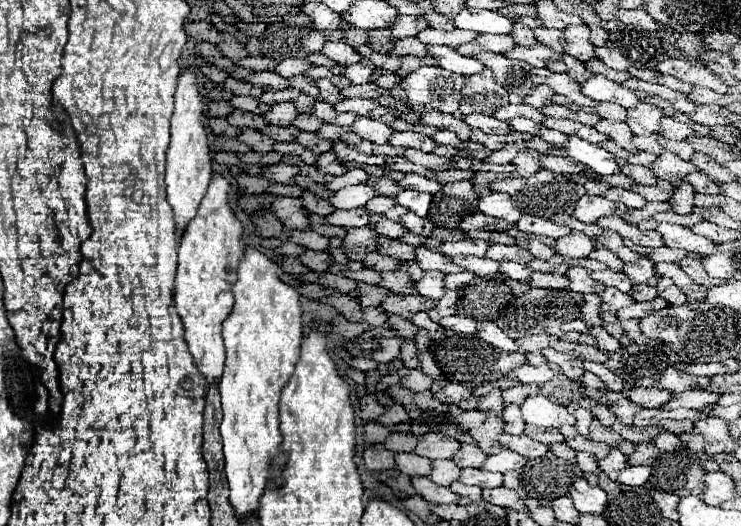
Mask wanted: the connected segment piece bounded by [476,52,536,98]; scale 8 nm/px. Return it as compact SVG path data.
M482 52L476 56L482 60L484 66L488 66L494 72L494 78L510 92L516 94L518 98L526 98L534 90L534 82L530 80L530 64L522 60L510 60L504 54L496 52Z

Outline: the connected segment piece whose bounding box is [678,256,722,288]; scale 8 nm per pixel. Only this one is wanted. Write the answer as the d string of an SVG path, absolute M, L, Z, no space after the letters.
M686 256L684 260L680 260L678 262L680 266L682 266L682 270L694 280L694 282L698 282L698 284L702 284L702 286L718 286L722 280L716 280L716 278L712 278L712 276L708 276L706 274L706 270L702 268L702 264L700 264L700 258L696 258L696 256Z

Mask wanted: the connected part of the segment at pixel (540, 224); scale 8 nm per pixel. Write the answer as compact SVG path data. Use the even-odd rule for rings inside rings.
M522 216L516 226L528 234L536 234L536 236L550 236L550 238L560 238L560 236L568 236L572 232L572 228L556 224L548 218L540 218L540 216Z

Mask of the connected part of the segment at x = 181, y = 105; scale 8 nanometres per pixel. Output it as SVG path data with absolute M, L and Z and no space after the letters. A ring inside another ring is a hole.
M184 68L184 72L178 76L176 82L176 94L174 94L174 114L170 122L170 146L166 152L166 194L170 200L170 206L174 208L174 220L176 228L184 230L190 218L194 218L200 200L206 194L206 186L212 176L212 160L210 160L210 146L208 146L208 134L202 126L204 116L204 96L198 88L198 78L190 68Z

